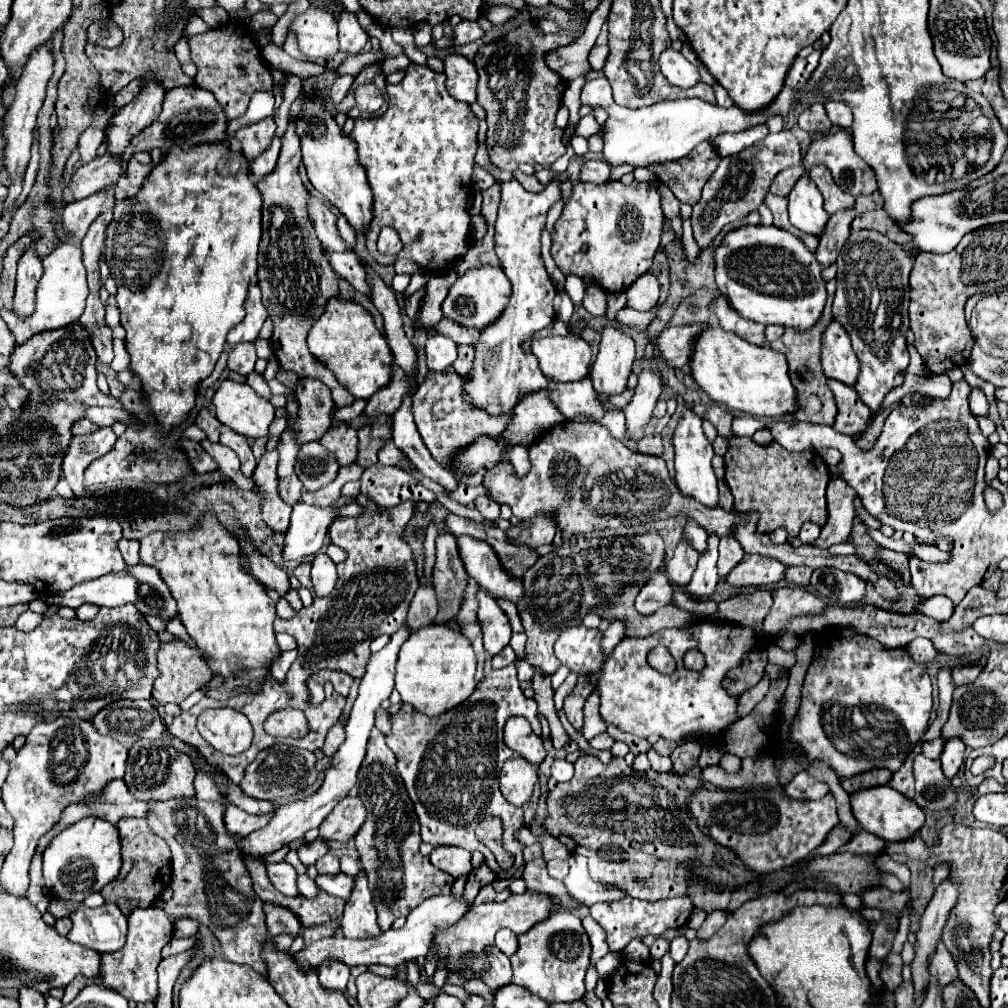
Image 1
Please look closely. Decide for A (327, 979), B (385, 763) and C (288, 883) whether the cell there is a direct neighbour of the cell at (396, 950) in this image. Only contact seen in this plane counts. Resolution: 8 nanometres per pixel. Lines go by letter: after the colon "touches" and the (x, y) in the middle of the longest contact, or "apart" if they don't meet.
A: touches (335, 960)
B: touches (425, 900)
C: apart

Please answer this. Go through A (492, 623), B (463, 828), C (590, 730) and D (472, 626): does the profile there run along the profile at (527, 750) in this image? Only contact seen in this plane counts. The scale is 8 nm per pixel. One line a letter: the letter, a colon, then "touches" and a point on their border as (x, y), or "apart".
A: apart
B: touches (504, 726)
C: apart
D: apart

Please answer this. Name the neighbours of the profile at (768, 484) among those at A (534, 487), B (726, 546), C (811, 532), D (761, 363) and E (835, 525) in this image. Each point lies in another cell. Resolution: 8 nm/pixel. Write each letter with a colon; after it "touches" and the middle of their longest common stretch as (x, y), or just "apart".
A: touches (756, 523)
B: apart
C: touches (808, 522)
D: touches (725, 407)
E: touches (826, 501)

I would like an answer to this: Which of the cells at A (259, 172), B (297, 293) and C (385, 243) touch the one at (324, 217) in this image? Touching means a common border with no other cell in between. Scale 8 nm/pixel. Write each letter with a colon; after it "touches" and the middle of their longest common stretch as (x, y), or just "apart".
A: apart
B: touches (312, 224)
C: apart

